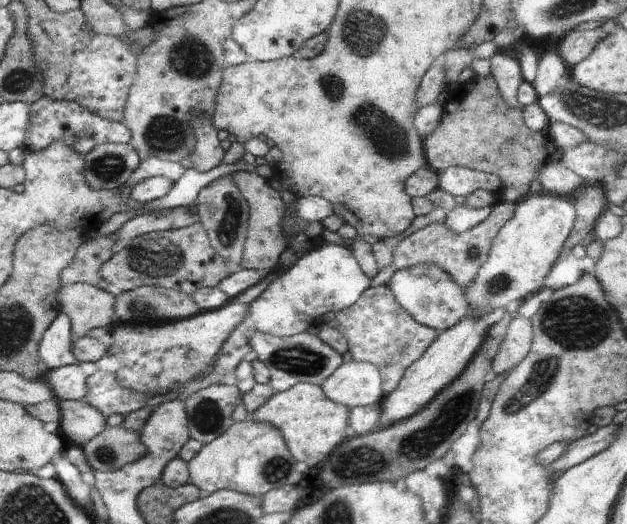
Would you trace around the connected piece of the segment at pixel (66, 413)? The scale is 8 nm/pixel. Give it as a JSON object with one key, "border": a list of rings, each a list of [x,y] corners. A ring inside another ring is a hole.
{"border":[[[57,400],[60,419],[55,427],[71,444],[86,445],[106,427],[106,418],[82,400]]]}

